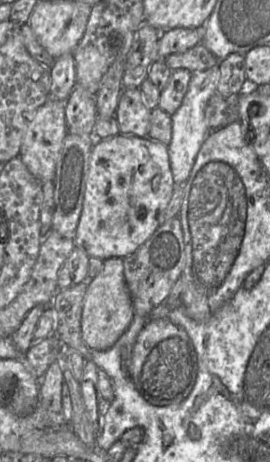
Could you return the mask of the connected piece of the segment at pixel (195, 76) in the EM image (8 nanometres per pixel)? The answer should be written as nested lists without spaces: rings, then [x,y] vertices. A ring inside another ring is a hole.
[[[218,64],[204,71],[191,73],[188,91],[181,106],[172,116],[172,139],[167,146],[175,185],[183,185],[185,183],[204,140],[212,132],[205,119],[205,108],[209,99],[217,92],[220,68]]]

